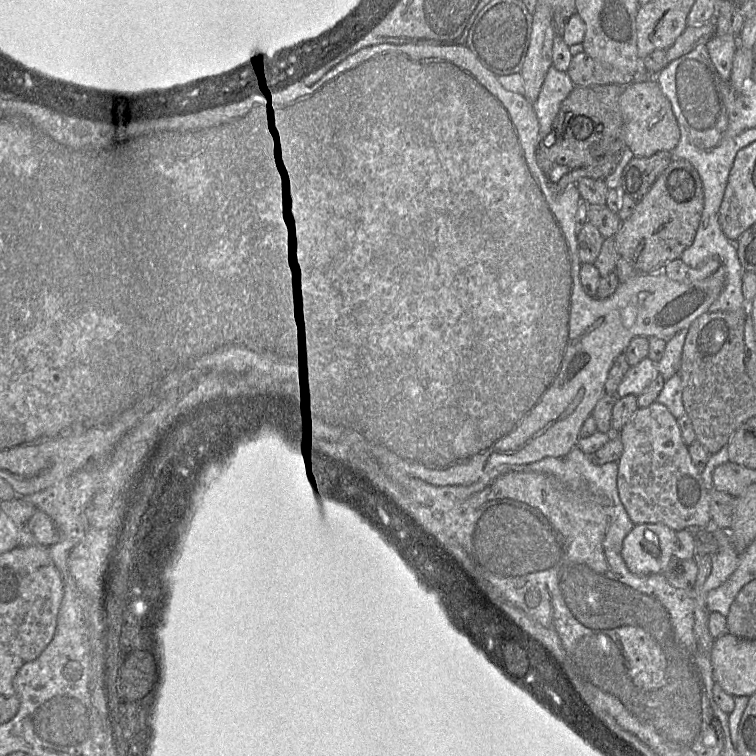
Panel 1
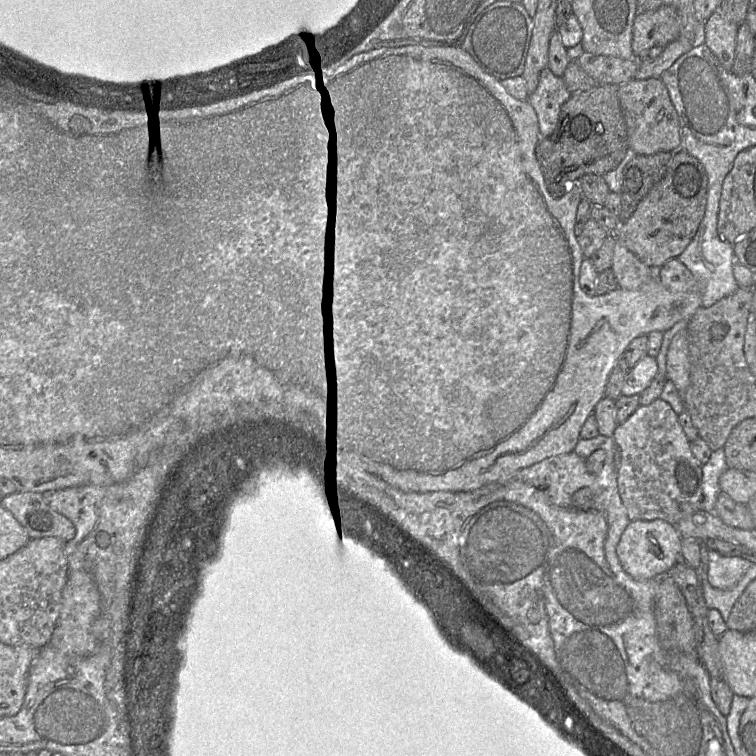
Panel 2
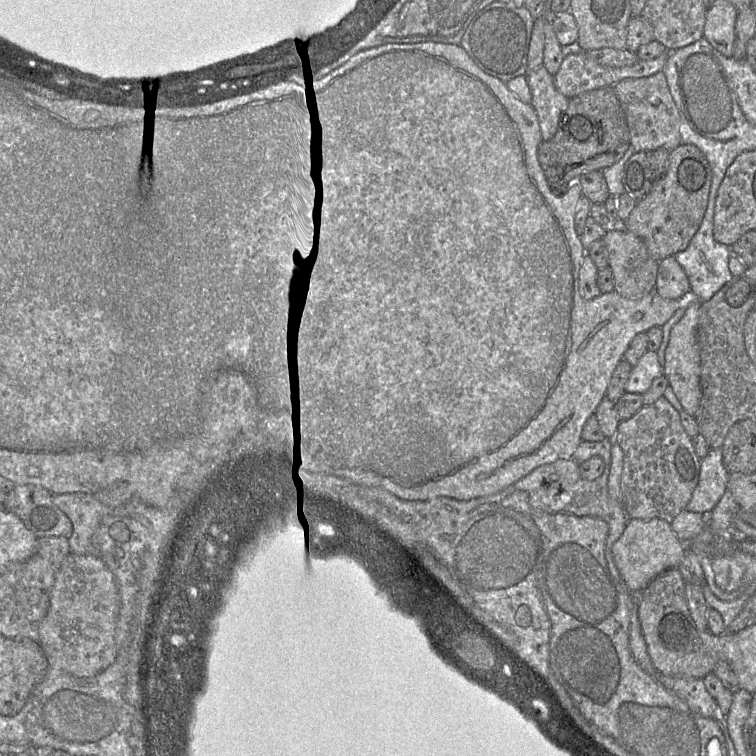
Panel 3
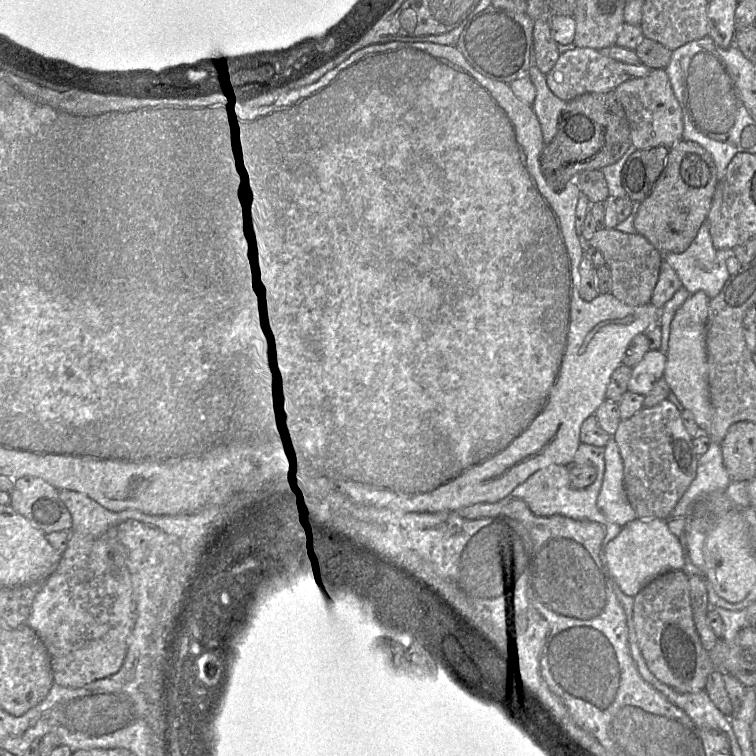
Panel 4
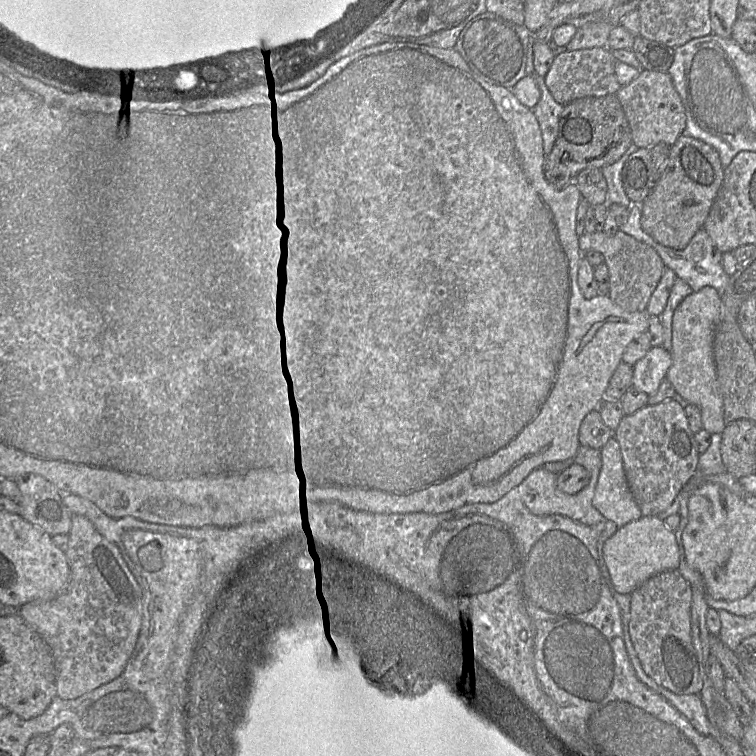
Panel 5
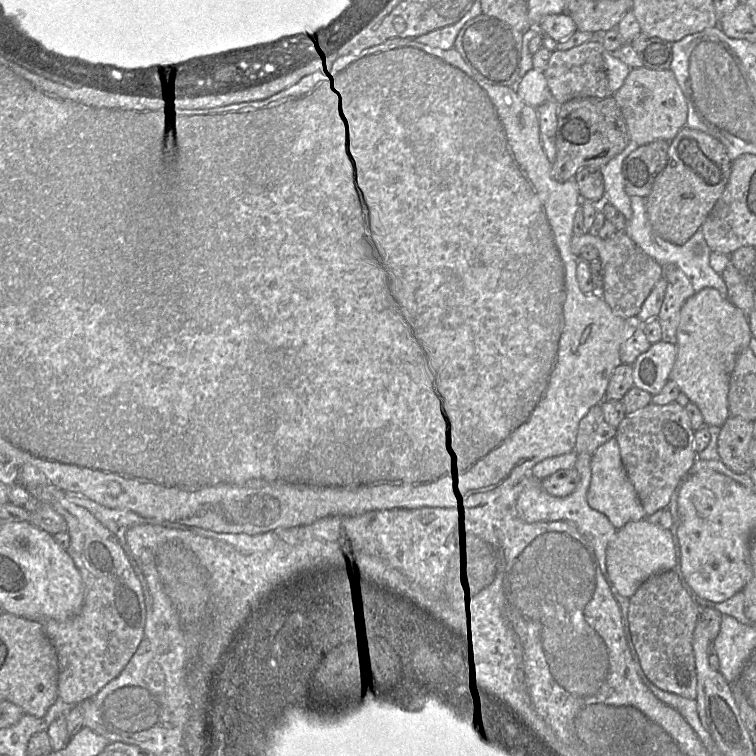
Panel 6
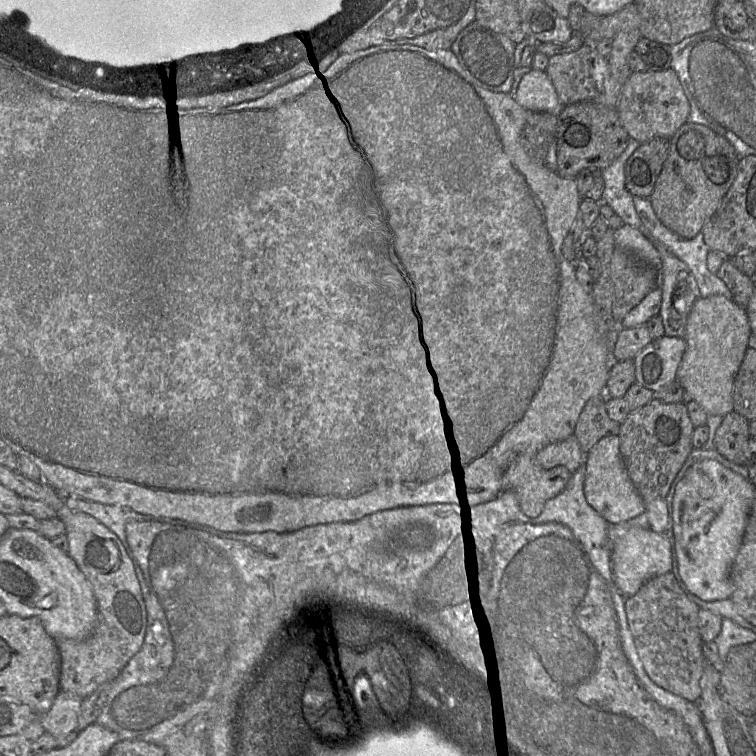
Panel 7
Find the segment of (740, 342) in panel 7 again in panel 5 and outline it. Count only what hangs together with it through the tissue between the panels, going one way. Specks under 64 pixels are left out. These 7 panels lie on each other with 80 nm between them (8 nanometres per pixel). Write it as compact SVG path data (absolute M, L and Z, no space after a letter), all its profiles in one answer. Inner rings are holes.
M704 287L687 296L677 307L672 325L672 365L666 379L688 403L700 409L703 428L710 434L722 435L727 424L724 419L724 403L719 389L713 352L721 304L721 294L713 287Z

